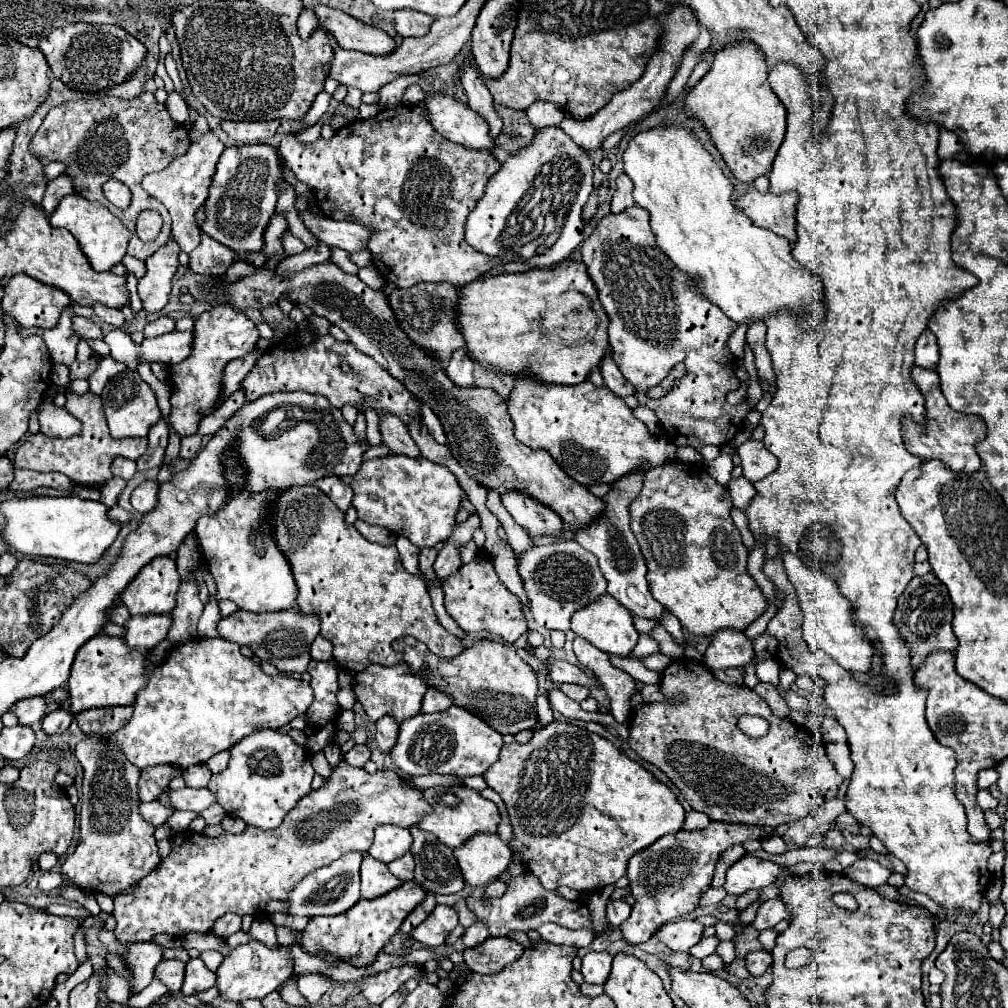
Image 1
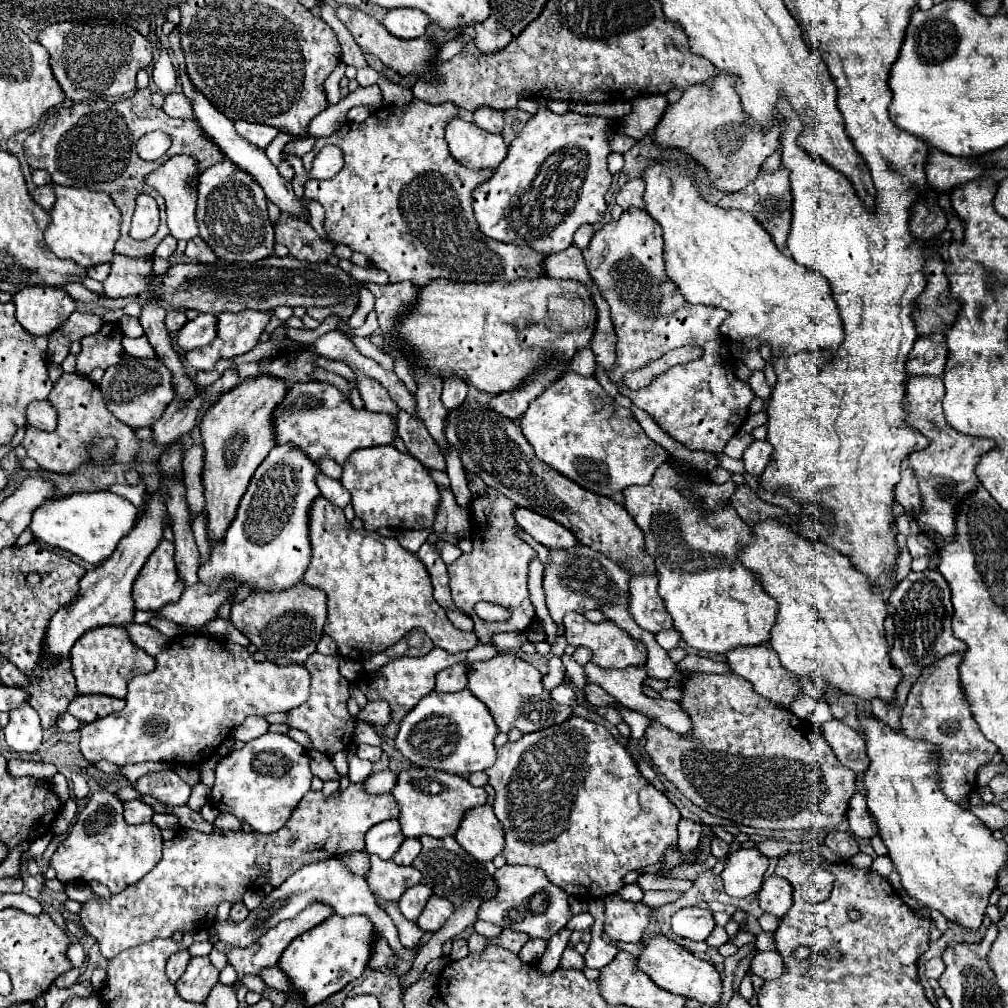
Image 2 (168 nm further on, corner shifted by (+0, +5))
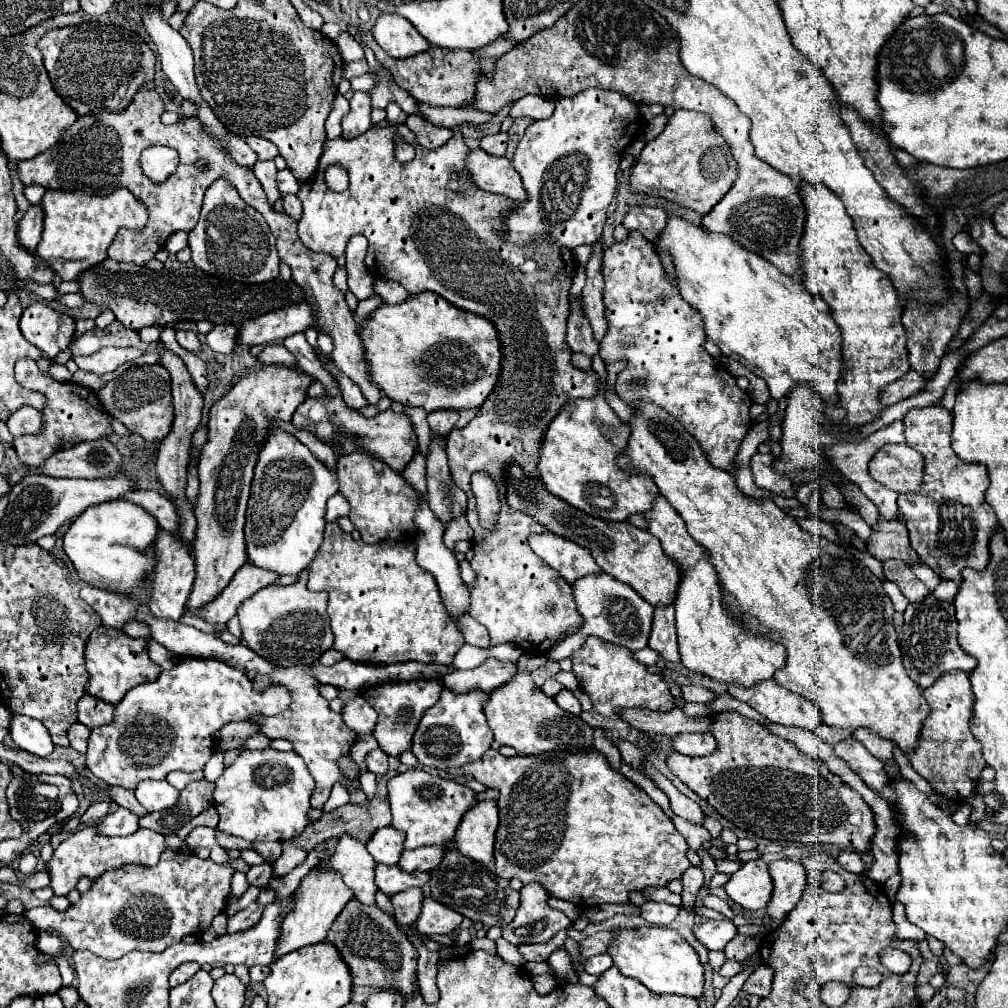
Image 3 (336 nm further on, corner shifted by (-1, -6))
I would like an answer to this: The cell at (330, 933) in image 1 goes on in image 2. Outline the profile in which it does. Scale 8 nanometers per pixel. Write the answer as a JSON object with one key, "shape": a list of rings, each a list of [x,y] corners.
{"shape":[[[334,913],[288,945],[280,957],[280,969],[290,977],[294,991],[300,991],[308,1005],[316,1005],[364,973],[372,957],[372,941],[378,935],[378,929],[366,915],[336,917]]]}

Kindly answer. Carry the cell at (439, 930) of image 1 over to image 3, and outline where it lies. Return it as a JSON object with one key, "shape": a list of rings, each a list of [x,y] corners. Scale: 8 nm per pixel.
{"shape":[[[425,898],[421,916],[417,918],[417,928],[421,934],[427,934],[427,936],[451,934],[461,924],[461,920],[463,916],[457,914],[455,910],[443,906],[433,898]]]}

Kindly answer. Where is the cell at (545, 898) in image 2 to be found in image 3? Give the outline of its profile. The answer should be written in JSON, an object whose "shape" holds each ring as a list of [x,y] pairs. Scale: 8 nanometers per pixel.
{"shape":[[[527,884],[521,888],[521,908],[511,924],[503,928],[503,938],[511,944],[539,944],[551,940],[559,930],[565,930],[571,920],[553,910],[549,904],[549,892],[541,884]]]}

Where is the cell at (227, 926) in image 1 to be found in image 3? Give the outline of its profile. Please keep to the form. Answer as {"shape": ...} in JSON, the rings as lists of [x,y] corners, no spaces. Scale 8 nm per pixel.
{"shape":[[[253,902],[253,904],[247,906],[245,910],[239,910],[237,914],[229,916],[227,932],[233,934],[233,932],[241,932],[241,930],[247,930],[247,928],[253,928],[253,924],[257,924],[257,920],[261,920],[263,908],[265,908],[265,906]]]}

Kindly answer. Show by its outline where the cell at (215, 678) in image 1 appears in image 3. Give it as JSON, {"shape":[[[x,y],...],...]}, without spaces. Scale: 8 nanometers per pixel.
{"shape":[[[185,658],[173,670],[161,672],[155,682],[139,684],[131,688],[123,700],[115,706],[115,718],[111,724],[95,728],[89,738],[85,754],[85,766],[105,784],[135,790],[141,780],[163,780],[169,772],[197,772],[201,770],[213,752],[213,734],[219,732],[231,720],[247,720],[253,714],[275,716],[289,706],[289,692],[281,686],[271,686],[265,692],[255,692],[251,680],[237,668],[227,666],[221,660]]]}

